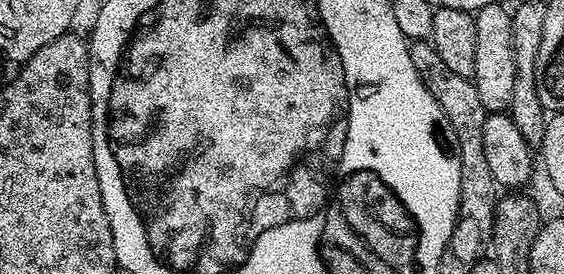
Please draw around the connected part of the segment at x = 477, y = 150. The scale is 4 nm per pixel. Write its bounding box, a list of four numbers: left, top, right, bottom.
[410,40,500,193]

